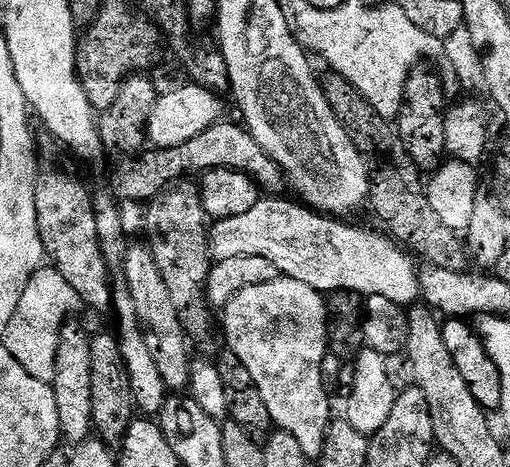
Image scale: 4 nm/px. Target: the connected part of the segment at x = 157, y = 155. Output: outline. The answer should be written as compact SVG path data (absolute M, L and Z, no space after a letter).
M228 120L217 122L211 128L207 128L207 132L199 132L199 136L187 140L187 144L179 144L179 148L166 150L149 148L132 160L121 160L117 171L109 178L110 188L108 189L112 197L122 203L145 204L169 189L171 184L189 180L204 174L207 170L219 168L238 170L241 174L246 174L257 185L257 189L266 195L281 196L286 193L287 179L285 173L279 168L279 164L275 164L275 160L271 160L271 156L263 152L263 144L259 144L259 140L251 136L248 128L241 124L236 126Z

